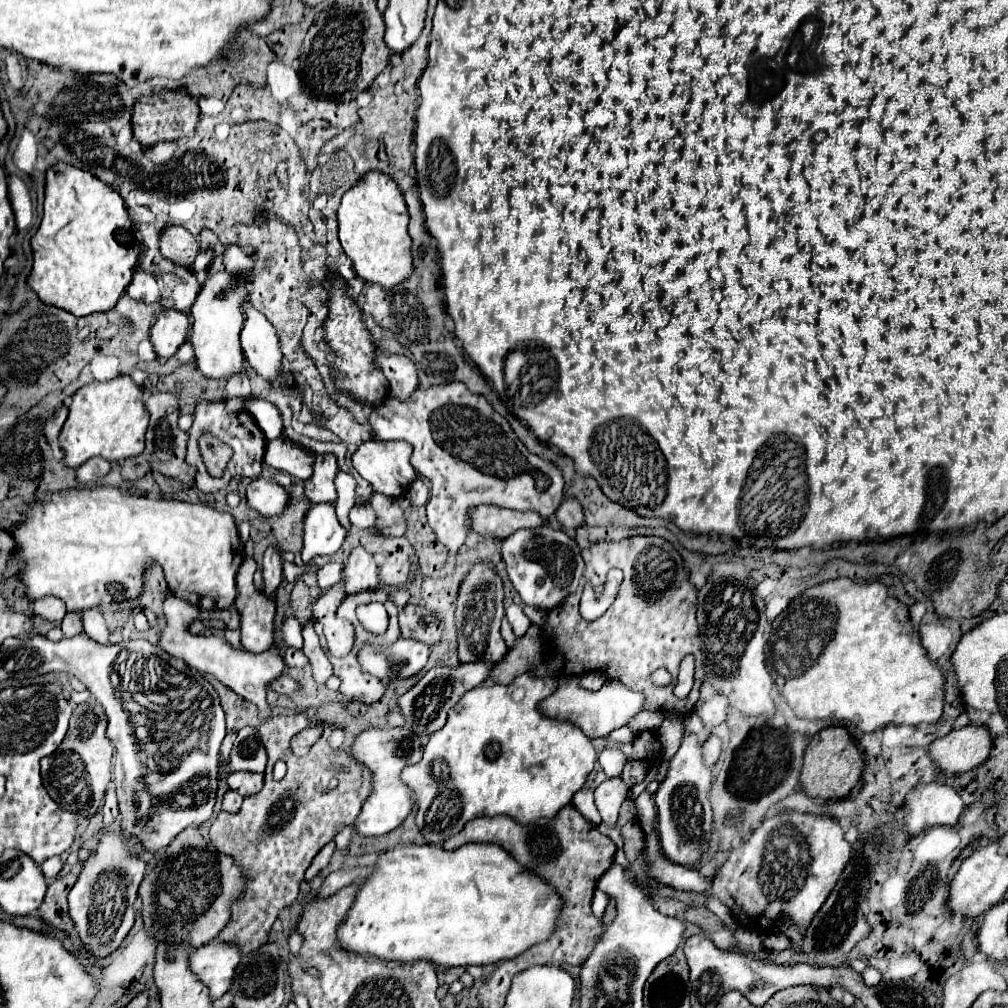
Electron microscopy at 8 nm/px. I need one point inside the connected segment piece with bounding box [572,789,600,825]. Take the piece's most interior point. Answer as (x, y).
(583, 800)

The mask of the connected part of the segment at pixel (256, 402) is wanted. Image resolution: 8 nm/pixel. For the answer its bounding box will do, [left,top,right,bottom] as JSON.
[245,395,282,439]

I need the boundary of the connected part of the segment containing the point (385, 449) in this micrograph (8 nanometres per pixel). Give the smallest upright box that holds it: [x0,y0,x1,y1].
[352,439,416,497]

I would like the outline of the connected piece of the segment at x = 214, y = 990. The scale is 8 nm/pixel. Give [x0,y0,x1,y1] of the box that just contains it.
[190,939,242,999]

